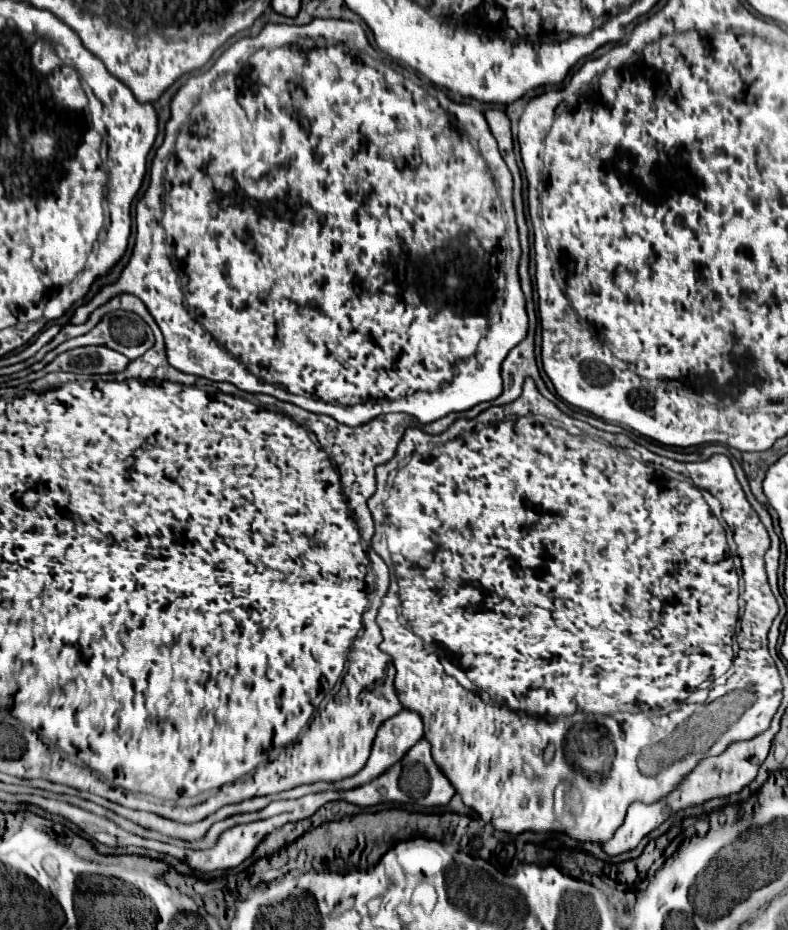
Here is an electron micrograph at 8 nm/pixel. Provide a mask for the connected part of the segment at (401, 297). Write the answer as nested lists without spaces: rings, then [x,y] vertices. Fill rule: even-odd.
[[[315,18],[305,26],[266,24],[258,36],[242,38],[232,44],[216,60],[214,68],[210,68],[210,80],[208,72],[204,78],[190,78],[171,101],[171,117],[165,126],[164,141],[152,161],[148,190],[136,204],[136,242],[132,256],[118,280],[102,286],[86,304],[78,306],[70,322],[86,322],[90,312],[120,292],[134,294],[146,304],[160,326],[168,362],[176,370],[208,380],[230,382],[244,392],[270,394],[314,414],[332,416],[346,426],[362,426],[388,412],[402,412],[428,424],[450,412],[464,412],[484,400],[498,398],[502,392],[500,366],[508,352],[528,334],[526,300],[518,278],[520,244],[514,218],[512,174],[498,152],[498,144],[490,134],[483,112],[470,104],[456,104],[442,94],[442,104],[450,110],[446,112],[438,100],[414,80],[402,76],[382,60],[372,58],[368,54],[370,44],[366,42],[362,26],[347,20]],[[480,340],[482,356],[478,354]],[[466,358],[472,358],[472,362],[468,364]]]

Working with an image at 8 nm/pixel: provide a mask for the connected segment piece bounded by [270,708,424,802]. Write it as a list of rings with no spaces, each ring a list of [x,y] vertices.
[[[400,710],[394,718],[388,718],[388,722],[382,722],[382,726],[378,728],[378,734],[376,734],[376,740],[374,740],[374,746],[372,746],[372,752],[370,752],[370,758],[366,762],[366,766],[350,776],[350,778],[344,778],[340,782],[314,782],[314,784],[304,784],[304,786],[296,786],[292,790],[284,790],[284,792],[278,792],[278,794],[270,794],[270,802],[272,800],[288,800],[288,798],[300,798],[304,794],[310,794],[310,792],[322,792],[322,790],[350,790],[354,786],[362,786],[370,780],[374,780],[376,776],[380,776],[384,770],[388,770],[392,764],[396,764],[420,738],[424,736],[422,732],[422,718],[418,714],[414,714],[412,710]]]

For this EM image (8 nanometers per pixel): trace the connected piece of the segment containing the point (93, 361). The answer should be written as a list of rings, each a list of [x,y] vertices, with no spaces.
[[[82,346],[56,356],[48,366],[44,366],[38,376],[48,372],[76,372],[76,374],[106,374],[122,372],[128,366],[128,358],[106,346]]]

